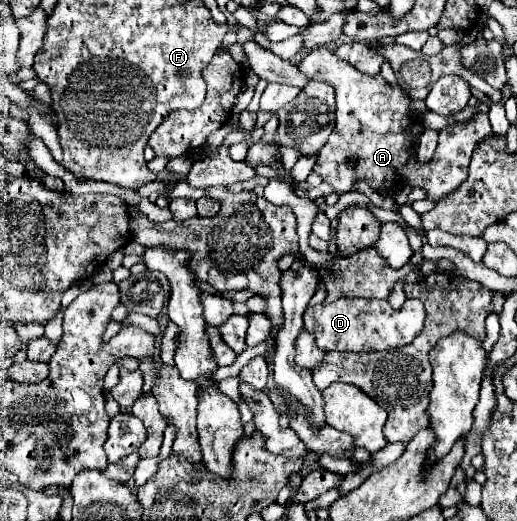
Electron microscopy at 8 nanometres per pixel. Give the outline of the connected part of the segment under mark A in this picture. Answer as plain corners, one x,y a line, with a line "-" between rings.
325,47
313,49
299,63
299,71
309,79
329,83
337,93
337,125
329,135
327,145
319,151
315,163
315,173
333,187
335,195
353,191
353,183
361,179
367,181
373,191
379,191
385,181
395,181
397,185
407,181
413,187
425,189
429,199
445,197
453,193
469,175
469,161
475,145
493,135
489,117
485,113
477,113
477,117
440,130
433,159
429,163
421,163
417,159
417,147
423,133
423,123
421,119
413,119
409,113
411,99
401,87
389,85
381,75
369,77
353,69
353,65
341,61

